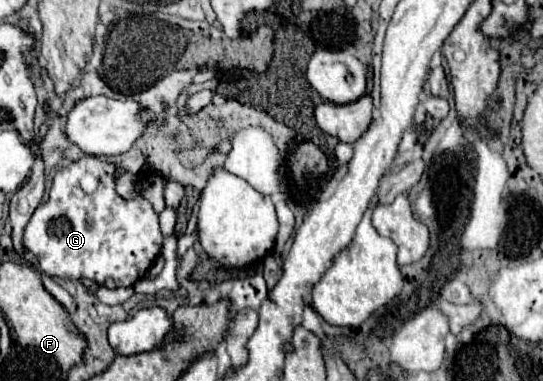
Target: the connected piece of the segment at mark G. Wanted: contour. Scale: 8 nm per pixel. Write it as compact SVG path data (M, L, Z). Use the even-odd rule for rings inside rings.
M90 155L56 171L50 199L40 203L24 229L24 247L34 251L46 275L64 279L88 277L108 289L132 287L146 277L158 259L164 239L158 213L144 197L122 199L114 189L116 171L114 163ZM82 185L94 185L94 191L88 193Z

